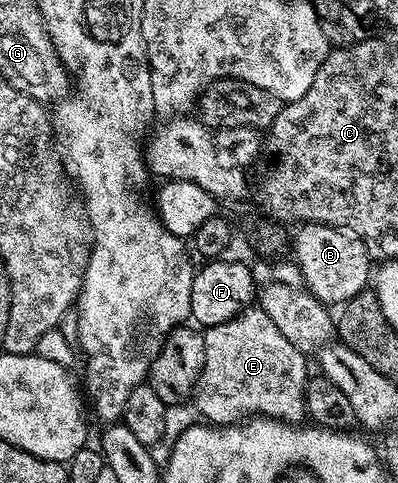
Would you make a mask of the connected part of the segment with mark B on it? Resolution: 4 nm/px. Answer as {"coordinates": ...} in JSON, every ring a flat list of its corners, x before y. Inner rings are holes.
{"coordinates":[[309,222,301,225,296,239,291,239,290,250,296,257,296,266,304,277,303,285,309,294,312,294,328,308,336,308,348,302,358,292,362,292,369,285,368,249,359,238,349,231,340,230,337,226,324,226,320,222]]}

